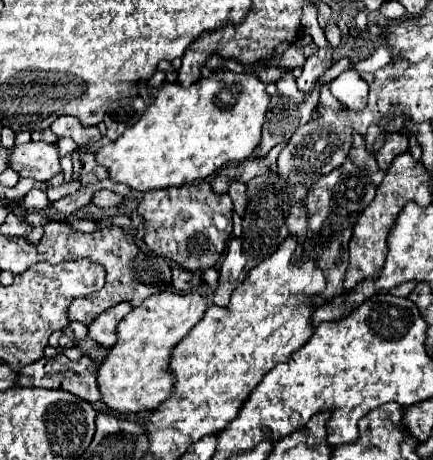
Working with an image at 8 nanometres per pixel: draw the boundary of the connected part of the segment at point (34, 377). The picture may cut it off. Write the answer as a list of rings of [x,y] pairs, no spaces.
[[[59,353],[57,357],[43,357],[37,363],[23,367],[19,371],[21,379],[17,385],[65,389],[89,403],[97,403],[101,399],[101,391],[97,387],[97,367],[99,363],[95,363],[89,355],[71,361]]]

